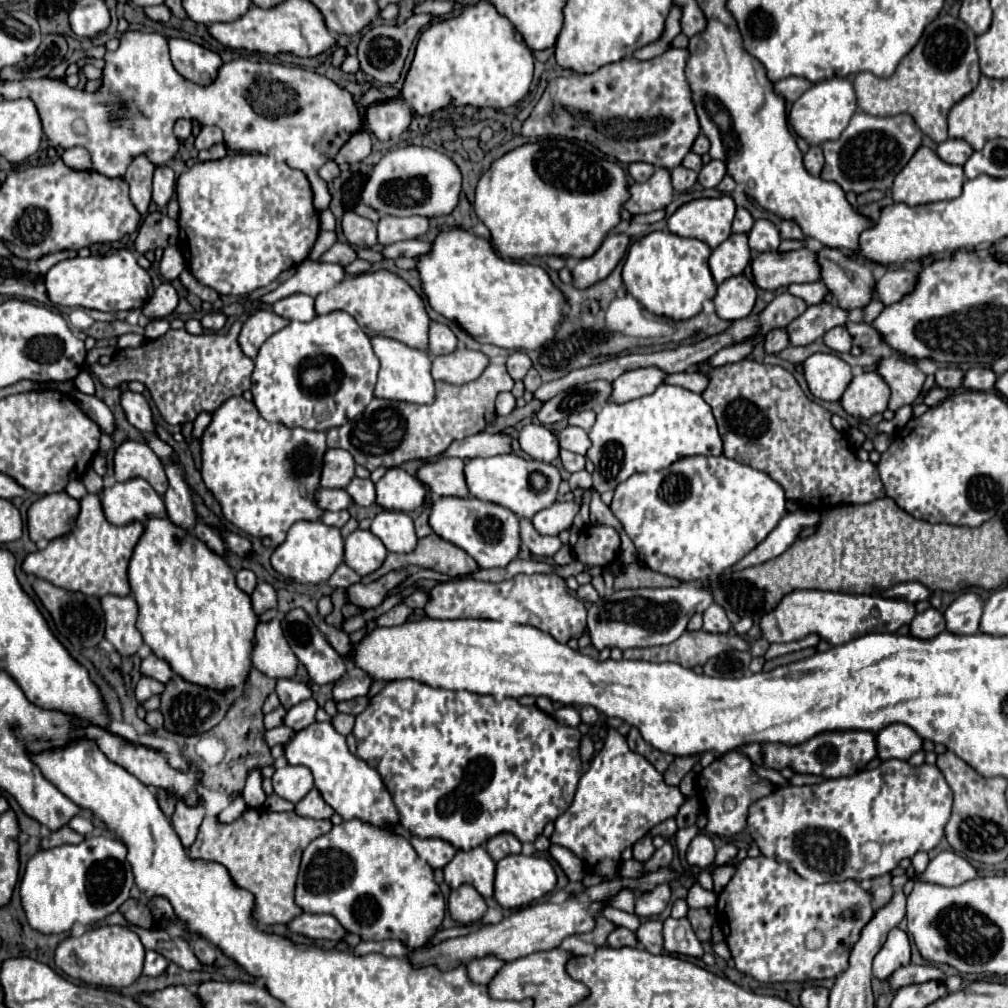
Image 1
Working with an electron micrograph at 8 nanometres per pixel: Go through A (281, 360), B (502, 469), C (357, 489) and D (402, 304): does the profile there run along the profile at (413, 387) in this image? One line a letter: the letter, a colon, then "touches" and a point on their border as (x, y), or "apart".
A: touches (379, 365)
B: apart
C: apart
D: touches (401, 342)

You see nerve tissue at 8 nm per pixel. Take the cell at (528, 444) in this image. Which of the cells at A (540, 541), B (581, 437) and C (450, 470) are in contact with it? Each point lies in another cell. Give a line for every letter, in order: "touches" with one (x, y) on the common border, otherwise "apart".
A: apart
B: touches (558, 441)
C: apart

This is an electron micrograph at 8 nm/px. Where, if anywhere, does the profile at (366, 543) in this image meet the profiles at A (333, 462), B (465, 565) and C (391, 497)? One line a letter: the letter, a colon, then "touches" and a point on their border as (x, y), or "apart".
A: apart
B: touches (376, 568)
C: apart

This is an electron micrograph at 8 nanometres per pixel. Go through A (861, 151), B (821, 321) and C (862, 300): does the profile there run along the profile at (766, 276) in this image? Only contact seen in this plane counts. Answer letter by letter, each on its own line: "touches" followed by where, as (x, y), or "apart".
A: apart
B: apart
C: touches (820, 265)

